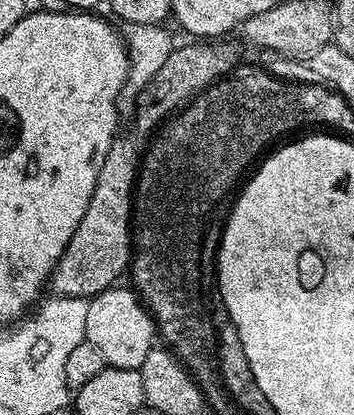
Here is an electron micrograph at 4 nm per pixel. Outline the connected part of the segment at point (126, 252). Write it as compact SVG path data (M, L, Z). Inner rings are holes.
M188 40L185 46L177 45L170 52L170 56L166 56L166 64L162 64L162 68L158 68L158 72L154 74L152 79L150 79L145 86L139 91L140 94L136 98L136 119L132 122L132 127L128 131L117 133L116 139L110 144L110 152L106 152L106 160L102 164L102 168L98 172L98 180L96 181L96 187L94 192L90 196L90 204L86 204L86 212L82 216L82 220L78 224L78 228L74 232L74 236L70 236L70 244L66 244L66 248L62 252L60 261L56 263L55 270L52 271L50 275L50 290L53 295L62 298L86 298L92 299L96 294L100 294L103 290L109 290L115 287L120 277L125 277L126 271L130 266L130 259L132 256L132 236L134 233L134 187L136 185L136 176L140 168L140 163L142 161L142 151L147 147L150 139L153 137L154 131L171 115L173 112L179 111L181 108L188 105L197 94L200 94L204 89L214 82L219 82L221 78L225 77L237 65L236 54L228 46L216 46L220 44L209 44L204 40Z

